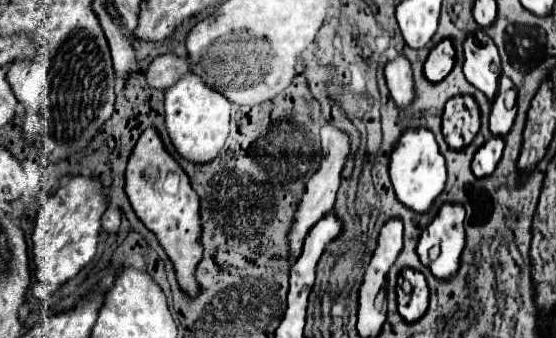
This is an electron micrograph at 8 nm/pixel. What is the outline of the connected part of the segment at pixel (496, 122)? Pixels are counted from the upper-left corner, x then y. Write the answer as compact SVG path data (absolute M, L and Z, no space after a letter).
M501 75L499 89L495 99L491 101L491 113L489 113L489 129L497 137L505 137L509 129L513 127L515 113L517 113L517 91L513 87L513 81L507 75Z

